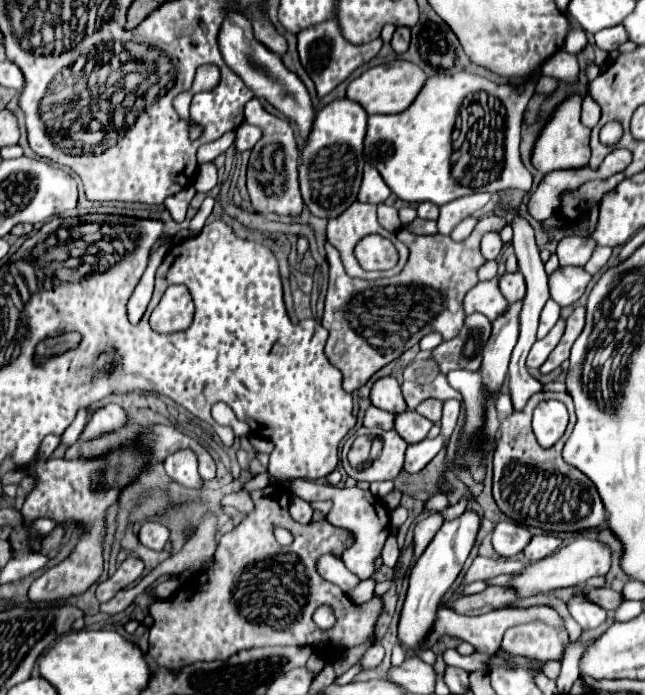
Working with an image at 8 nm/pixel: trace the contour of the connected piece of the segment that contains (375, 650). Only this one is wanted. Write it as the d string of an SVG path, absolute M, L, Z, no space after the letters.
M374 642L374 644L364 652L364 656L358 660L358 664L362 666L362 670L374 670L374 668L382 662L382 658L384 658L384 648L382 648L378 642Z

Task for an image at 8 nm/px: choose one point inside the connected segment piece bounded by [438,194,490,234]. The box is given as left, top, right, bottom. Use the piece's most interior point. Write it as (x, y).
(453, 213)

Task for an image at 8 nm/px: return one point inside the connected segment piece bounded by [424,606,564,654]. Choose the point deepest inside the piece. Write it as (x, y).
(485, 632)

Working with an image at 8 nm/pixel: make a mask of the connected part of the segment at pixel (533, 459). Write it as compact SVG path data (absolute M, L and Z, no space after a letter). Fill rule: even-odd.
M538 392L528 400L526 408L512 412L500 424L500 440L494 452L494 500L498 508L514 522L546 532L578 532L586 528L598 528L606 520L606 508L592 480L588 480L578 468L566 464L562 458L562 449L576 419L572 396L568 392ZM550 398L566 404L569 423L564 436L552 448L542 448L530 428L530 420L532 408Z

